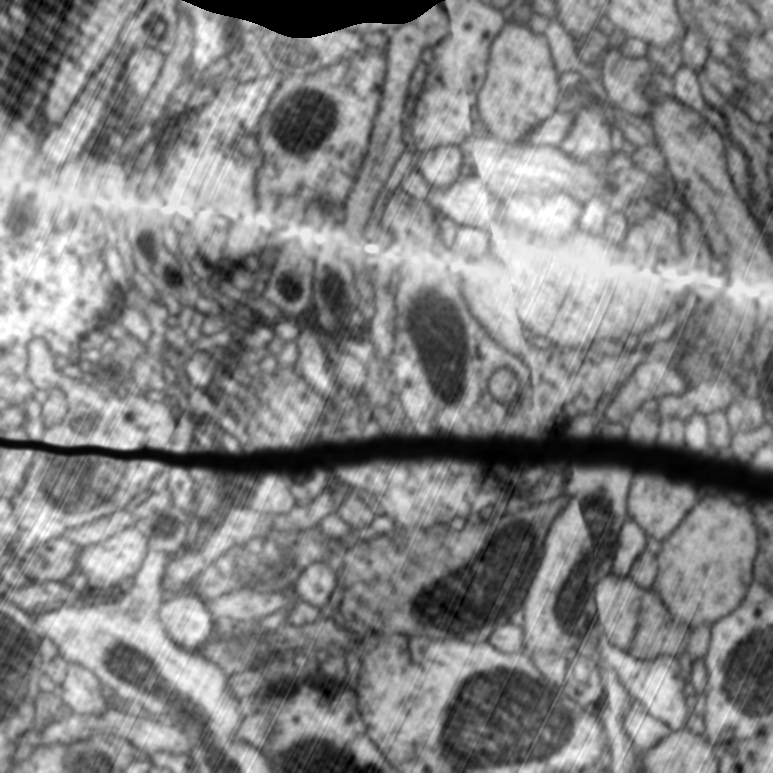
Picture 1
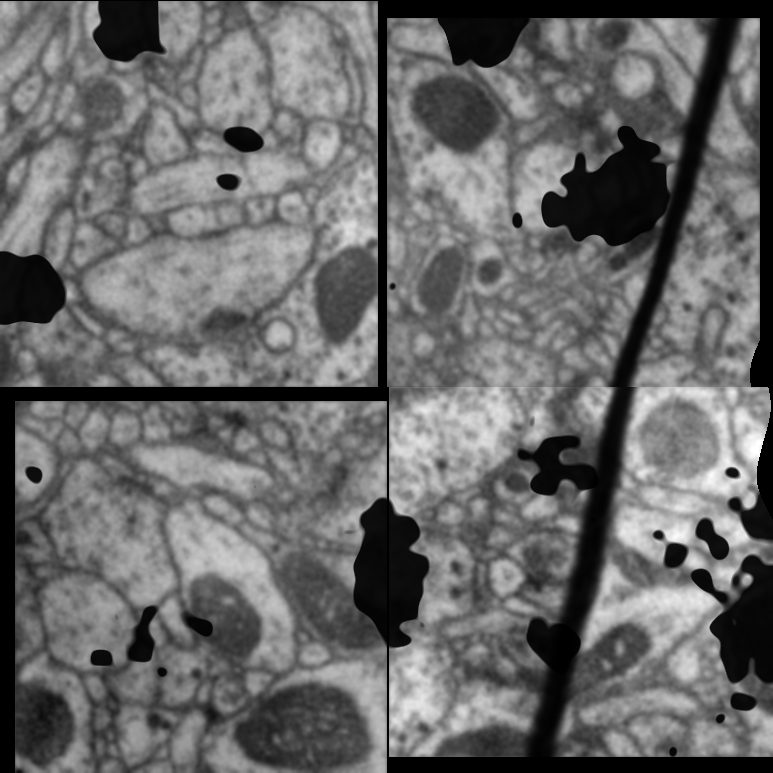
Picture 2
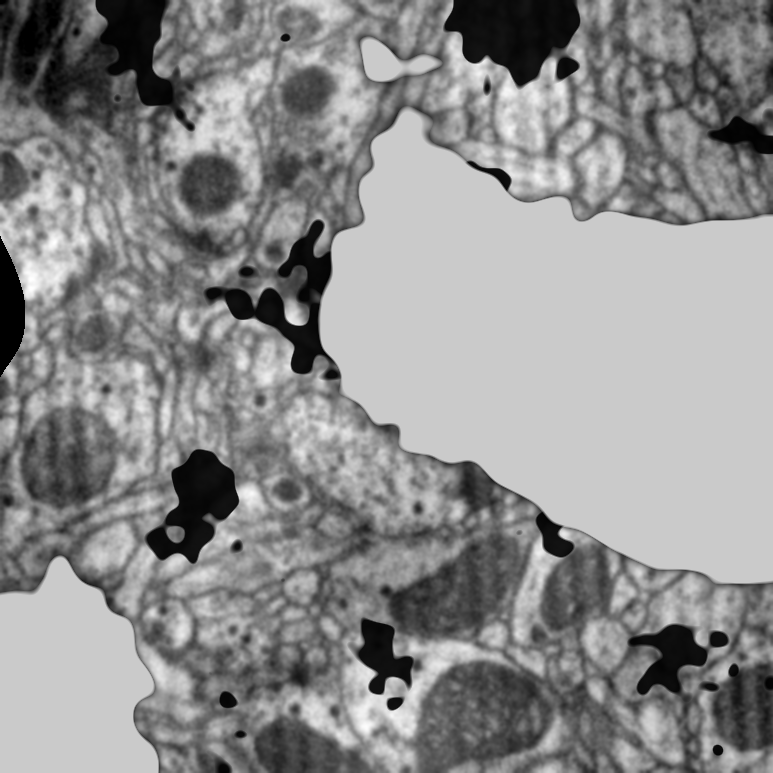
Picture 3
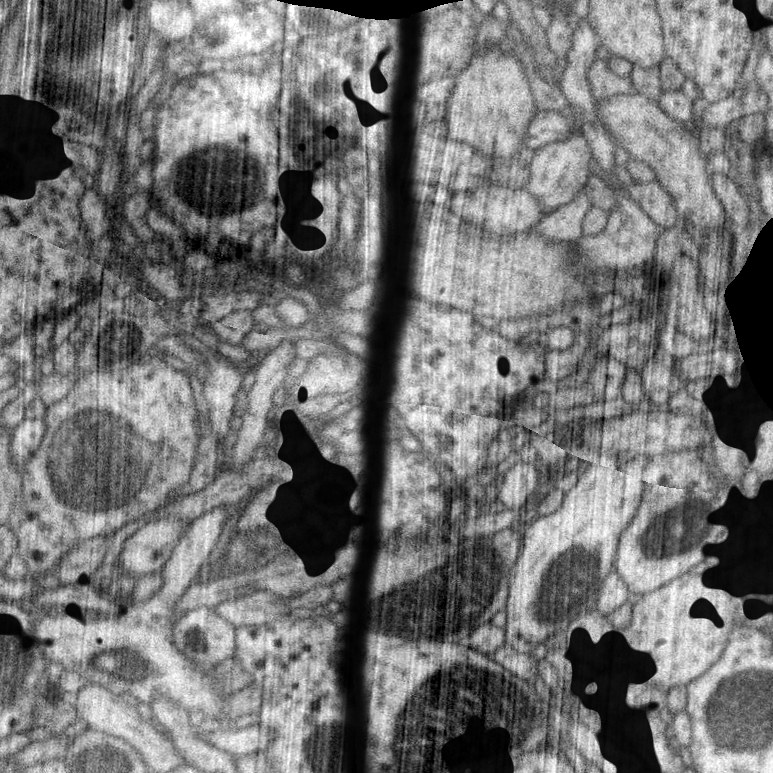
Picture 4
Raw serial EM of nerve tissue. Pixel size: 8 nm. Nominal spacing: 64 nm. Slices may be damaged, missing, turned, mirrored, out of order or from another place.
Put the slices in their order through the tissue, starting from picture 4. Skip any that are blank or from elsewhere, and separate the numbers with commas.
4, 3, 1, 2

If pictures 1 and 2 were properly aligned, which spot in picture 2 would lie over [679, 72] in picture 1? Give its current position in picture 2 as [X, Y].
[73, 92]

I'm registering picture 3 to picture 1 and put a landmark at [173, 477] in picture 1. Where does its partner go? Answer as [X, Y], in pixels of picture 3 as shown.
[157, 477]

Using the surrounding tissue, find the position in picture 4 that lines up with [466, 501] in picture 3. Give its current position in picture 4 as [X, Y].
[453, 505]

